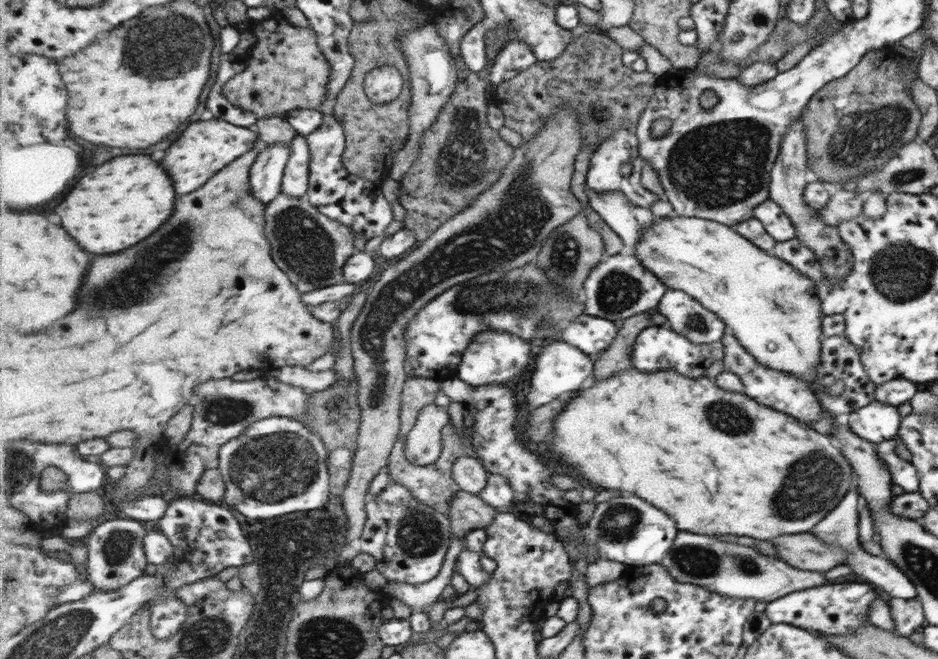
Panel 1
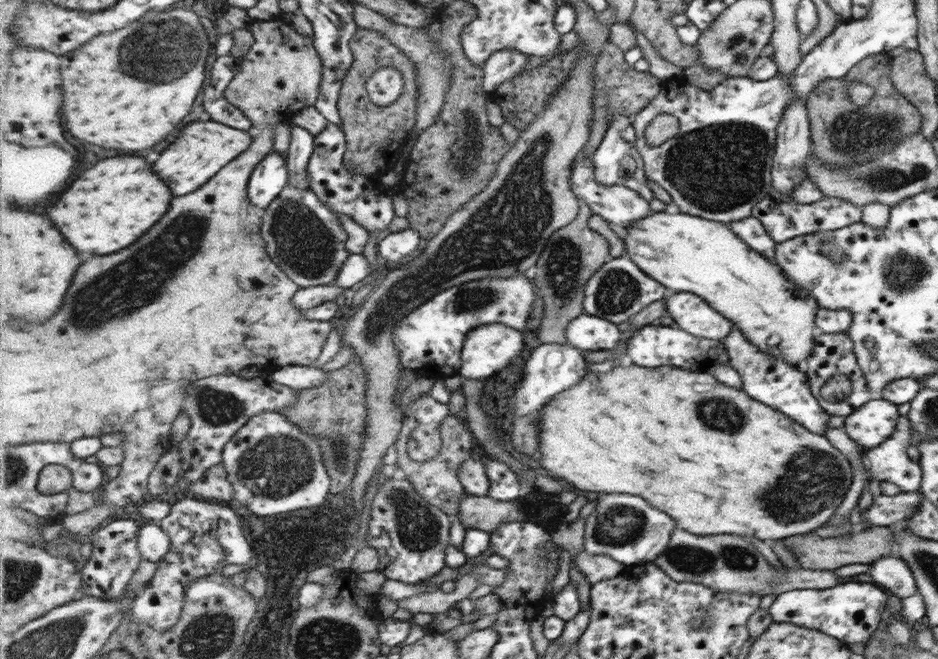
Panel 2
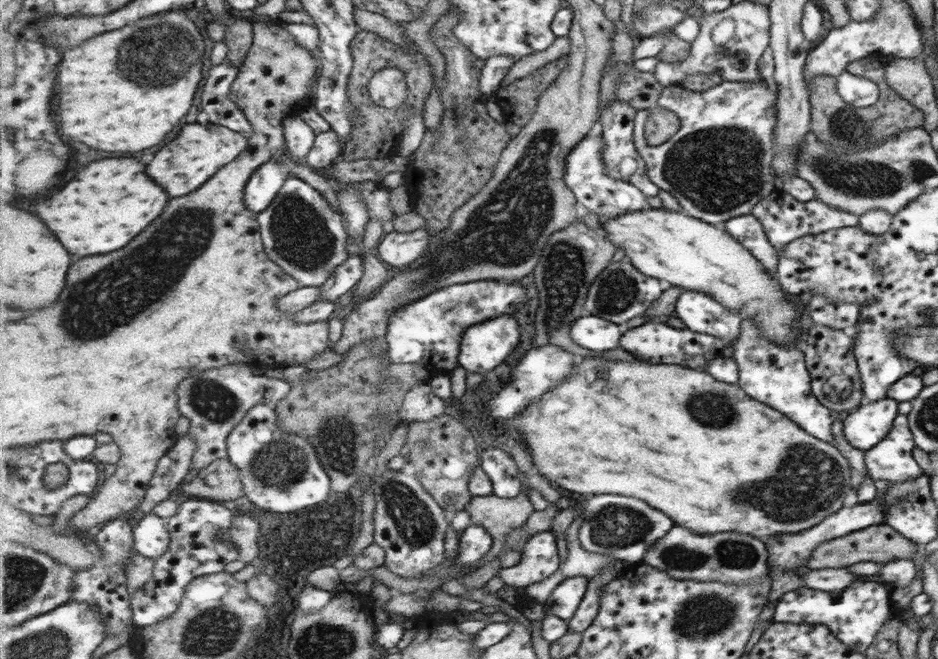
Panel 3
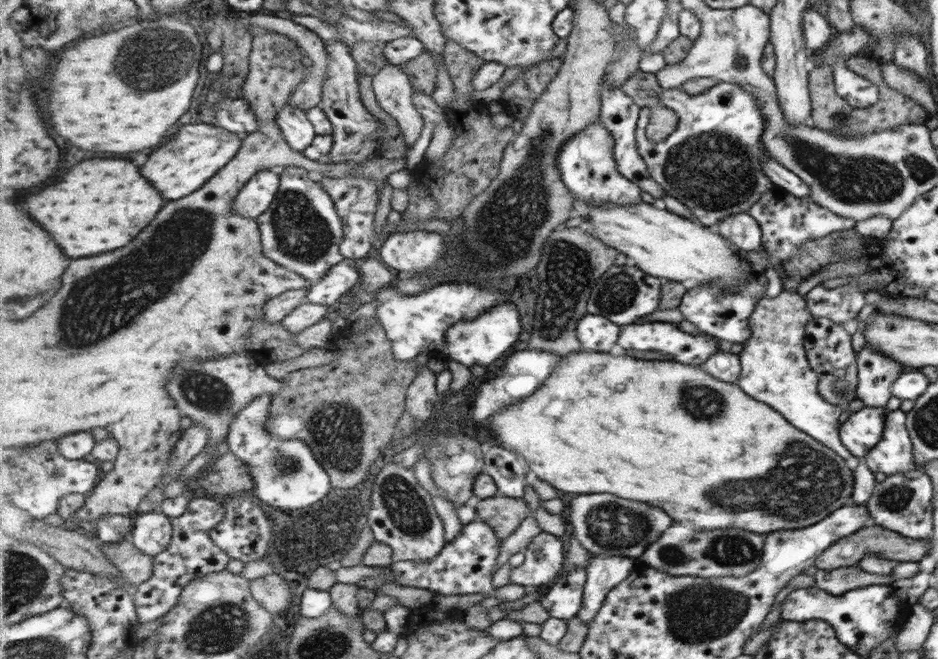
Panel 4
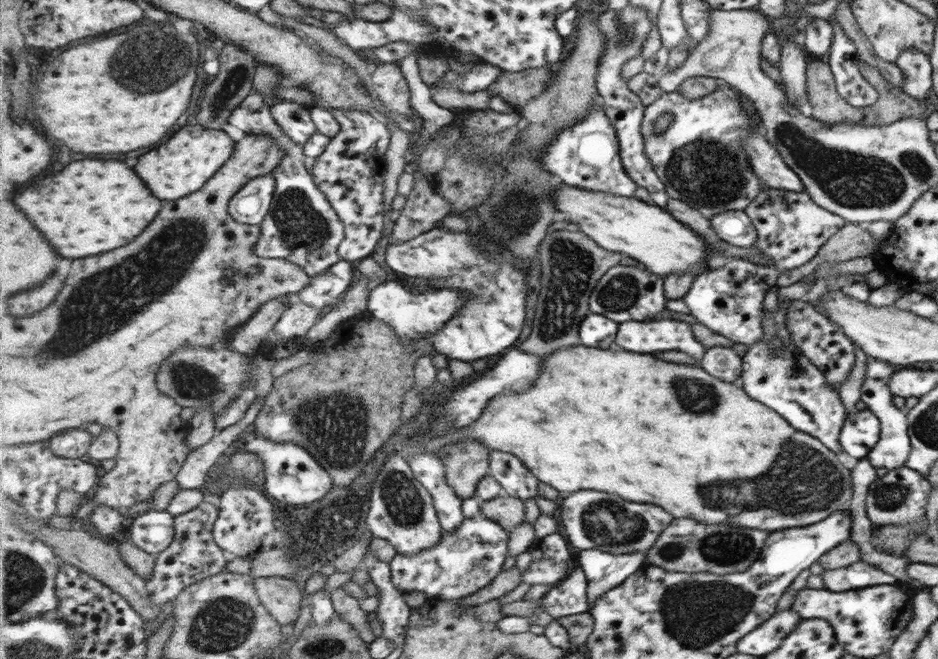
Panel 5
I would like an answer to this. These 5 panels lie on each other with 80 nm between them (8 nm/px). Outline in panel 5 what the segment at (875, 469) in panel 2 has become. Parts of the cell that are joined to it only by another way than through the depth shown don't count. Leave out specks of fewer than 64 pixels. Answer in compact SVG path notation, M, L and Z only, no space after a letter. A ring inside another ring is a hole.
M866 356L865 370L859 393L859 401L865 403L865 409L871 411L880 421L879 441L872 447L871 452L867 454L866 460L873 466L873 469L884 468L887 471L903 467L910 452L906 411L895 408L891 402L893 394L888 389L889 377L893 374L892 364Z

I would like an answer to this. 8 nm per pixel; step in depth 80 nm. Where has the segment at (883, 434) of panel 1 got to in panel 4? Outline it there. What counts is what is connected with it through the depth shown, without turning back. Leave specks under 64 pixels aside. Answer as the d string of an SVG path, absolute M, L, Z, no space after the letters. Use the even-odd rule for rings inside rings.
M891 395L885 410L863 407L853 412L839 427L838 438L841 445L858 459L865 456L883 438L885 411L896 412L900 404L901 401Z

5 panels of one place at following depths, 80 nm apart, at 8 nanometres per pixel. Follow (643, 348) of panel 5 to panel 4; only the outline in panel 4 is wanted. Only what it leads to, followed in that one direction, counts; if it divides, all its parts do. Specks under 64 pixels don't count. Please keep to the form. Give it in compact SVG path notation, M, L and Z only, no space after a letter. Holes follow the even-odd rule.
M655 321L653 324L631 324L631 326L625 326L623 332L621 332L621 338L619 338L619 344L623 348L627 348L627 350L645 350L645 352L647 350L657 350L657 352L669 354L675 362L691 366L701 365L706 361L706 358L721 349L715 345L713 337L685 334L677 326L673 326L673 323L667 324L664 321Z

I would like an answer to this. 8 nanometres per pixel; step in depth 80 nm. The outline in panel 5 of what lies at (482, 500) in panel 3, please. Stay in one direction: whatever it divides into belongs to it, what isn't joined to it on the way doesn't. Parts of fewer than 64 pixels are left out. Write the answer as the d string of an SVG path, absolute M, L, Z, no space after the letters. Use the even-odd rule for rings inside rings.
M504 493L490 501L482 502L482 512L495 522L499 522L510 532L526 520L526 501Z

